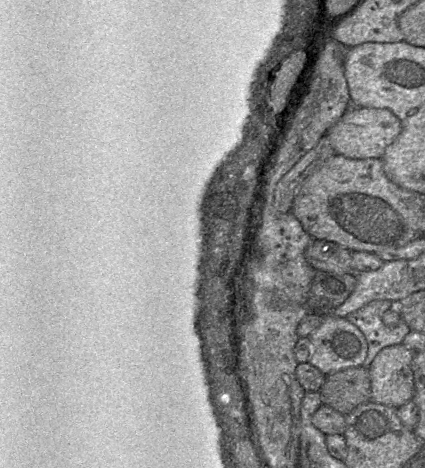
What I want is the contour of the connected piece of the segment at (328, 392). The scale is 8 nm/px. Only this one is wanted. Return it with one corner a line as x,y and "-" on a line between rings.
359,366
326,375
319,392
323,404
343,415
348,415
359,405
371,400
369,371

